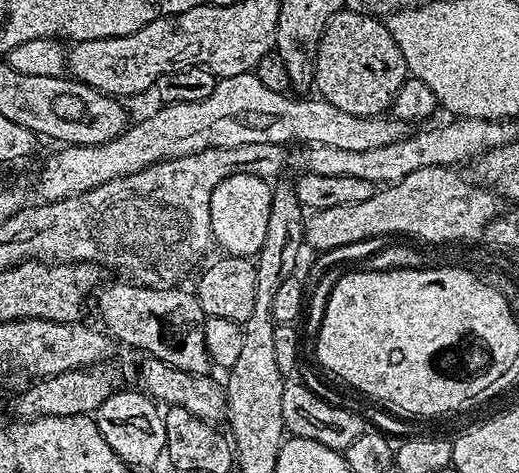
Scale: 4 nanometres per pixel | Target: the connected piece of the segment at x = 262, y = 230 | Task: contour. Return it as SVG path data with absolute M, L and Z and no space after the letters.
M249 173L230 175L214 187L214 195L210 195L210 227L213 242L221 245L225 254L233 257L255 258L266 239L266 226L270 223L270 203L272 202L272 185L265 178Z

